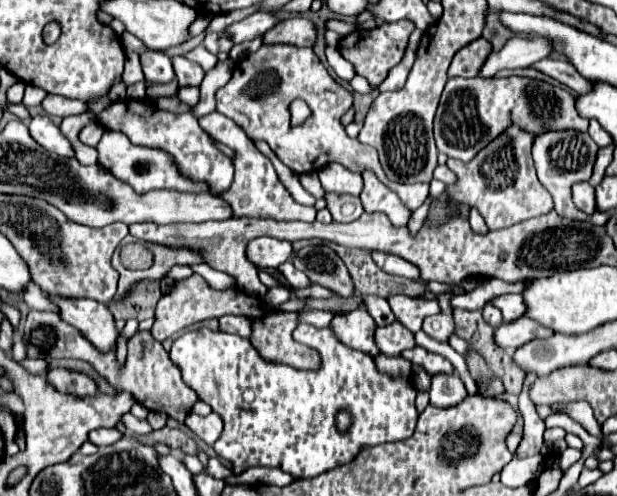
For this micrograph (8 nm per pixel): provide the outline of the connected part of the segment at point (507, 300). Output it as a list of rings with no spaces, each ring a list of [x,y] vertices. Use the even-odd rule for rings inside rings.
[[[501,294],[501,296],[495,296],[493,300],[489,300],[487,304],[499,306],[505,322],[515,320],[515,318],[521,318],[523,312],[525,312],[525,304],[523,304],[521,294]]]

